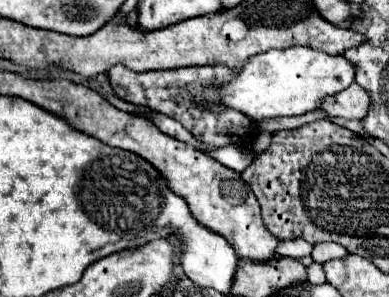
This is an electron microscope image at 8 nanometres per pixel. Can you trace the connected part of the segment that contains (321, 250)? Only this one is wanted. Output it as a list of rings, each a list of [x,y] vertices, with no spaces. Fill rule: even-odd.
[[[318,243],[312,249],[312,259],[316,263],[326,263],[328,259],[336,259],[336,257],[344,257],[348,251],[338,245],[338,243]]]

